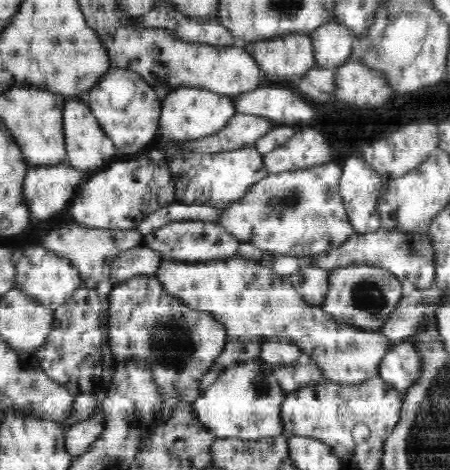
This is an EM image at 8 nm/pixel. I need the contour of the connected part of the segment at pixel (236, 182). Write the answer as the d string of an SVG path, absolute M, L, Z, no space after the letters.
M255 145L238 149L208 153L192 149L180 149L168 157L171 181L175 188L175 200L184 204L205 204L218 210L238 201L248 188L268 176L263 154Z

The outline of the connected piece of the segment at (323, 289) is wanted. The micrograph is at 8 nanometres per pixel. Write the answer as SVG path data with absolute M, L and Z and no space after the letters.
M308 265L290 274L288 282L308 305L321 307L326 302L331 288L331 270L320 269L318 265Z

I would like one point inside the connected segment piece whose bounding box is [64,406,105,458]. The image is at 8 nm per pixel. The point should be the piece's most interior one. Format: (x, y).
(80, 436)

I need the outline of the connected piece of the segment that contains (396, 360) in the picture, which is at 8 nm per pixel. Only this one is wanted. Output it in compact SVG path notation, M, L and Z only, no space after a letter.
M411 339L394 344L379 366L378 375L401 392L416 384L422 376L424 357Z

